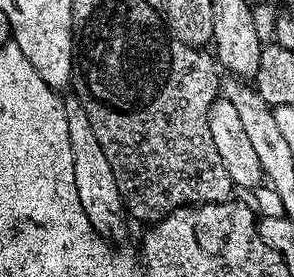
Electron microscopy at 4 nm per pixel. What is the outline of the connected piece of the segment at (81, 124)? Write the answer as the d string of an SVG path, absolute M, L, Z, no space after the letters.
M69 93L64 96L65 112L67 113L67 137L69 138L69 152L71 161L75 165L75 193L77 204L83 205L85 220L91 221L95 233L99 233L103 239L116 241L125 235L125 223L127 224L127 212L123 201L119 197L119 185L115 185L115 173L111 173L111 164L107 162L107 156L103 154L103 148L95 137L95 129L91 129L91 120L87 117L87 109L77 100L76 94Z

